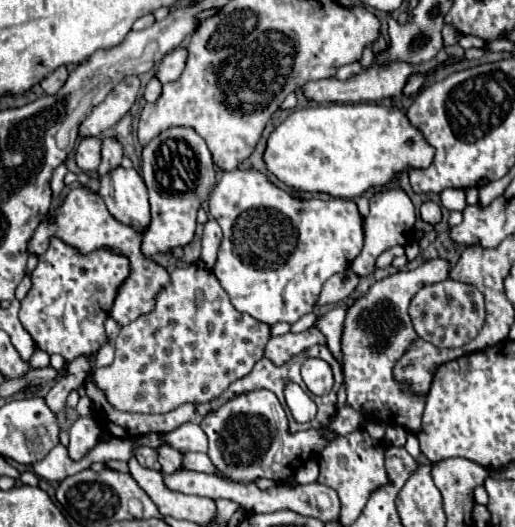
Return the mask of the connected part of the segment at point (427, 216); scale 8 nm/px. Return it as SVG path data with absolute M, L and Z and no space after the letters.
M428 201L428 203L424 203L424 205L420 207L420 217L422 217L422 221L428 223L428 225L438 225L438 223L442 221L440 207L438 207L436 203L432 203L432 201Z

